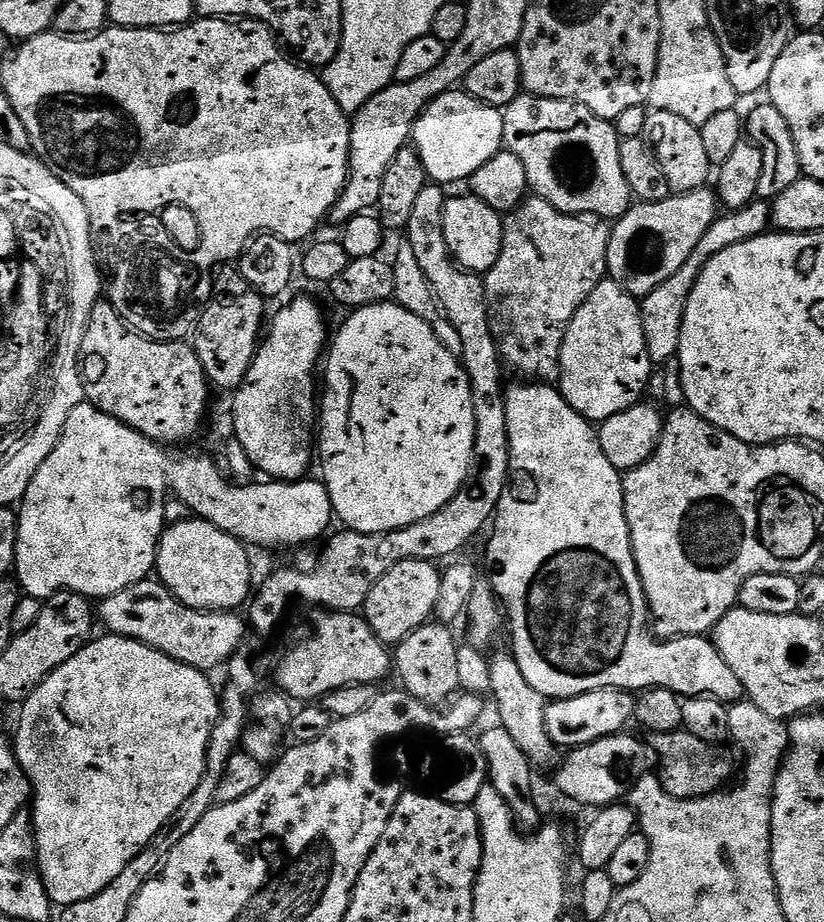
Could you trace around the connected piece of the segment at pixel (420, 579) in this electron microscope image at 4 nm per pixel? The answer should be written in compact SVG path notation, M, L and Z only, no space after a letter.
M407 560L398 562L394 570L382 574L366 598L362 615L370 630L382 643L389 646L401 644L406 637L433 619L440 593L442 572L433 561Z

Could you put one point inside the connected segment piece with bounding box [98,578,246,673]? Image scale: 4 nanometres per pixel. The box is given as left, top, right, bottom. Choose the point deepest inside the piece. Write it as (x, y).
(146, 612)

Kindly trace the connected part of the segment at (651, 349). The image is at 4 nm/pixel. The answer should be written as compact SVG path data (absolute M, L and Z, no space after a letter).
M755 200L740 211L717 217L717 220L711 224L710 230L695 246L693 254L690 254L690 258L686 260L681 270L678 270L677 274L671 275L666 282L641 299L642 328L646 335L647 353L650 354L653 365L660 366L679 353L682 318L685 317L686 302L689 301L690 294L697 284L697 278L701 276L706 263L710 262L715 254L720 254L730 245L737 245L738 242L765 235L770 227L771 205L767 201Z

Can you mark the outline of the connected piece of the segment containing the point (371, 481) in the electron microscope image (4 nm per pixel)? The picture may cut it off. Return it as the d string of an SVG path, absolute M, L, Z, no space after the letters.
M389 302L386 304L375 304L374 306L362 306L355 310L349 311L348 316L344 320L344 325L340 329L335 329L334 339L331 341L330 347L326 352L326 364L328 360L328 373L323 373L322 376L322 399L318 404L318 468L324 471L322 475L322 483L328 487L328 493L330 494L330 502L332 503L332 510L335 519L341 520L345 529L361 532L362 534L382 534L383 532L393 532L399 528L405 528L410 526L414 522L422 522L422 518L430 518L430 514L434 514L438 510L442 510L442 506L446 506L446 502L450 502L450 498L454 498L454 494L458 494L458 490L466 482L468 477L468 471L472 468L472 455L474 454L474 398L472 397L472 383L470 378L466 374L464 365L460 363L458 357L450 352L439 341L438 335L426 322L422 320L417 314L412 314L408 310L404 309L400 304L395 302Z

